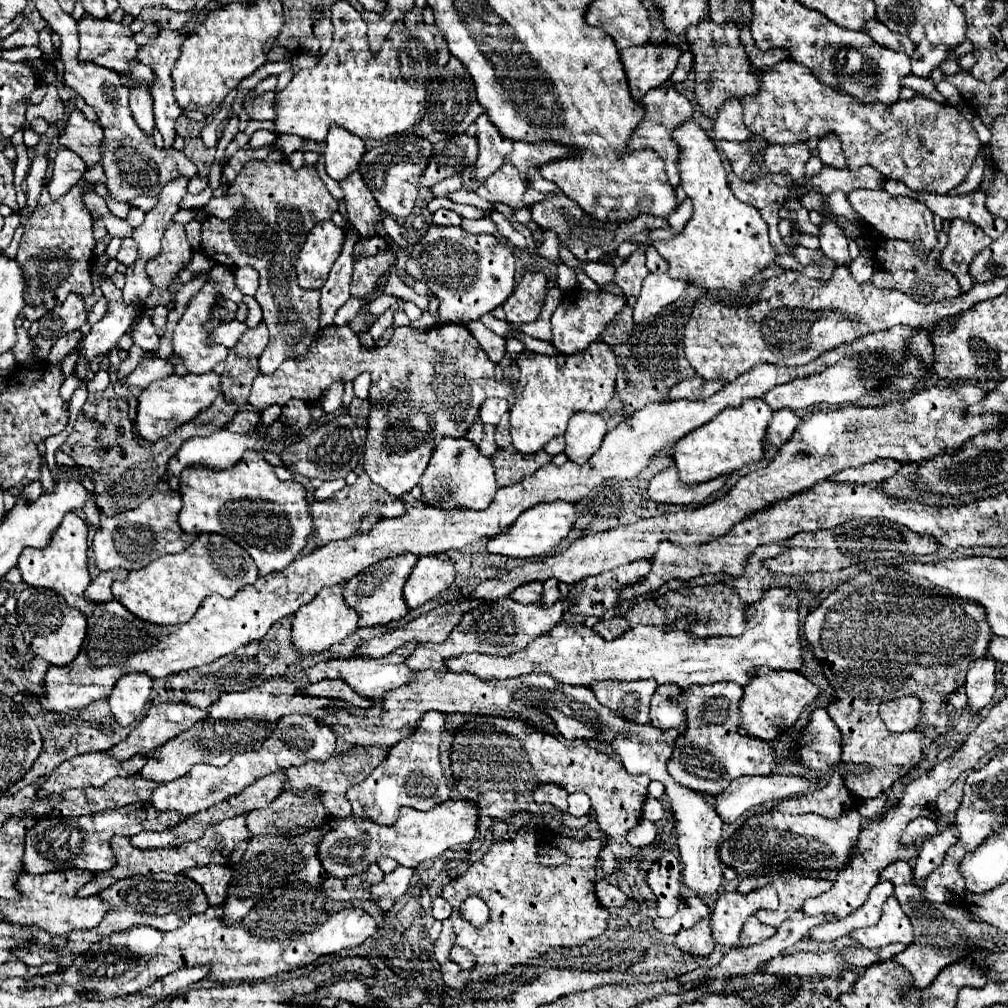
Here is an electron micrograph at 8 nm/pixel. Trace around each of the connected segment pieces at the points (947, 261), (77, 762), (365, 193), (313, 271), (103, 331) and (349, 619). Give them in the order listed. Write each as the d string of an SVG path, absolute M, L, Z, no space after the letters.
M953 219L947 235L947 247L939 253L937 263L959 279L961 291L965 293L973 287L973 279L969 277L967 267L973 257L991 243L991 237L987 237L983 231L979 231L979 227L963 219Z
M87 753L63 761L41 785L39 797L61 793L65 789L103 787L113 777L131 777L145 765L143 755L135 755L127 761L115 761L109 753Z
M355 171L347 179L337 181L345 193L347 205L347 225L355 227L361 237L371 237L375 233L375 223L381 219L381 207L375 203L371 191L363 183L361 175Z
M333 221L317 223L297 257L297 277L303 289L321 289L327 281L327 275L341 253L343 247L343 229L337 227Z
M103 263L95 267L95 272L100 276L103 295L107 299L107 313L97 325L91 327L89 335L79 345L79 353L83 353L87 359L93 359L95 355L107 355L117 345L119 337L129 331L135 319L135 307L127 307L123 303L121 289L117 289L110 278L104 277L104 270Z
M331 585L331 587L323 587L315 599L303 607L299 607L299 611L295 613L295 621L293 621L293 645L307 655L315 655L325 651L329 645L343 641L349 633L353 633L357 629L357 613L353 611L353 607L347 607L347 601L343 599L343 585Z

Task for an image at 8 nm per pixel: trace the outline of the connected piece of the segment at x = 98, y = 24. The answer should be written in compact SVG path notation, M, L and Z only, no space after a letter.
M83 13L83 17L77 21L77 27L79 27L79 43L81 43L79 59L91 61L91 63L97 63L97 65L103 65L103 67L109 67L109 69L121 73L123 83L129 85L127 75L131 71L131 61L137 55L137 43L131 39L131 35L133 35L131 29L123 23L111 21L109 17L91 19L91 15L87 15L87 13Z

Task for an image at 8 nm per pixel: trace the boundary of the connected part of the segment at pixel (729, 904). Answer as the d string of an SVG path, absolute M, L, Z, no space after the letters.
M773 885L741 895L737 891L723 893L711 913L713 939L725 947L737 947L743 923L757 909L777 909L777 891Z

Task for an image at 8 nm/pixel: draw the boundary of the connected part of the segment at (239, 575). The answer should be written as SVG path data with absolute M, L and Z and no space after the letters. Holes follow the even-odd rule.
M203 533L185 551L159 557L143 569L131 573L123 569L111 569L99 573L99 577L95 577L89 583L85 597L89 601L99 601L99 603L107 603L115 597L139 619L147 619L149 623L159 623L159 625L173 625L189 621L207 595L219 593L221 597L233 597L241 587L255 583L257 577L259 577L257 567L249 559L247 551L243 551L243 547L239 547L235 541L223 535ZM111 583L113 583L113 595L111 595Z

